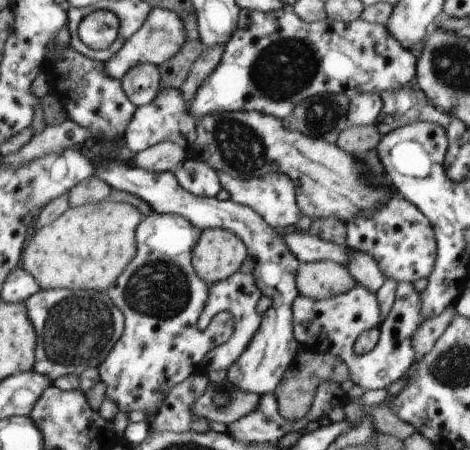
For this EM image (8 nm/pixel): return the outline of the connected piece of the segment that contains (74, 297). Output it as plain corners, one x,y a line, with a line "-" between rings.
41,289
26,301
31,322
38,334
37,354
34,370
49,376
53,383
57,378
69,374
83,374
87,368
100,367
123,336
126,326
125,314
111,295
98,290

